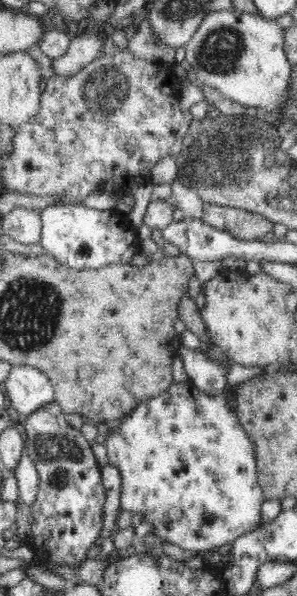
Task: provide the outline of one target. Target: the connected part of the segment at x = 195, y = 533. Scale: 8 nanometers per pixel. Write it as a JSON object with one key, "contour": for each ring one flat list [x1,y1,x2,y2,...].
{"contour":[[189,378,181,380,181,382,174,382,165,391,160,392,159,396,139,403,129,415,123,418,118,428,107,434,108,436,106,436,103,444,106,446,108,464,116,467,121,475,120,510,128,510,133,515,139,515,140,522,145,521,152,527,151,532,159,539,160,543,170,542,171,544,177,544,183,550,193,552,205,552,206,550,207,552,224,544,229,544,229,542,253,532,262,525,261,505,265,498,258,483,254,444,240,424,235,408,229,404,231,400,233,401,233,397,235,395,230,388,221,392,221,394,206,394,206,392,199,390]]}

